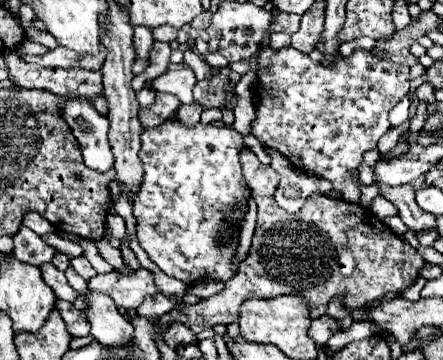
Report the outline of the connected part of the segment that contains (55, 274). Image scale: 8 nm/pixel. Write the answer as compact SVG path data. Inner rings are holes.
M50 262L42 264L40 270L44 282L52 288L52 292L56 294L56 298L60 298L60 300L68 300L68 302L74 302L74 300L78 298L78 292L76 292L74 288L70 288L70 284L68 284L64 272L60 272L58 268L54 268Z

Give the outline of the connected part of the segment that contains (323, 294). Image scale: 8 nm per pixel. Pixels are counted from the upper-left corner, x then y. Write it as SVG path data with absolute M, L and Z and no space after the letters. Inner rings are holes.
M250 148L240 152L242 174L252 188L258 204L258 224L248 258L240 262L236 276L224 282L224 290L212 298L204 298L194 306L180 306L164 314L158 324L164 332L170 324L186 324L194 334L210 330L216 324L232 324L238 310L250 298L274 298L296 294L310 302L312 318L326 314L332 298L340 296L348 312L362 308L366 302L382 298L388 292L404 292L418 278L424 266L422 256L384 222L360 204L348 204L328 196L310 196L296 214L284 212L274 200L270 178L280 178L270 166L258 162Z

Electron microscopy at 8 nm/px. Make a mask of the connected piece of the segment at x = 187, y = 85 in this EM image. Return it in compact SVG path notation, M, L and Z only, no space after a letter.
M170 68L158 78L150 82L150 90L154 92L166 92L166 94L176 94L182 104L192 102L192 88L196 84L196 76L190 68Z

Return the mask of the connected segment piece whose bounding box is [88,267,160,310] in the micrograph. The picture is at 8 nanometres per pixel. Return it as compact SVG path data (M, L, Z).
M142 267L132 276L124 276L118 272L98 274L92 280L88 280L88 288L112 296L112 300L116 300L116 304L124 306L126 310L138 308L146 296L160 292L154 284L154 276Z

